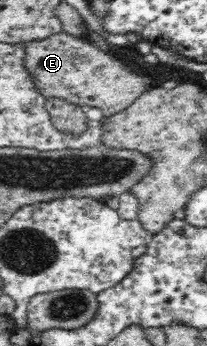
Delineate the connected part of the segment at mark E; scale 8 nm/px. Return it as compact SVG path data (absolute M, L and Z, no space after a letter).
M64 31L50 35L46 39L27 42L24 44L24 50L24 66L30 72L42 96L60 98L82 107L100 108L101 128L106 119L130 107L142 92L152 87L150 76L130 71L132 69L122 64L114 54L106 53L86 39L69 35Z

